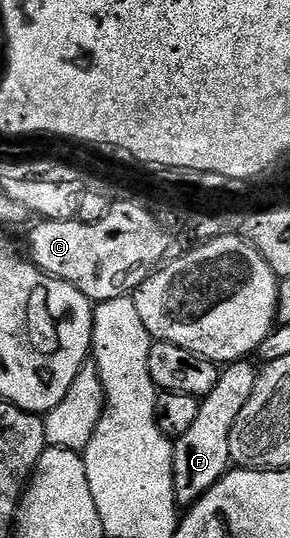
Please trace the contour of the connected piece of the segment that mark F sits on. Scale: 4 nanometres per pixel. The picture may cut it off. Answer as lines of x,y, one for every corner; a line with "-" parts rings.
239,361
229,364
219,374
218,384
207,394
201,396
200,413
196,413
196,421
174,445
174,494
182,505
193,505
202,495
222,480
231,470
230,434
236,417
240,417
240,409
248,405
248,397
252,397
252,389
258,380
259,368
250,361

